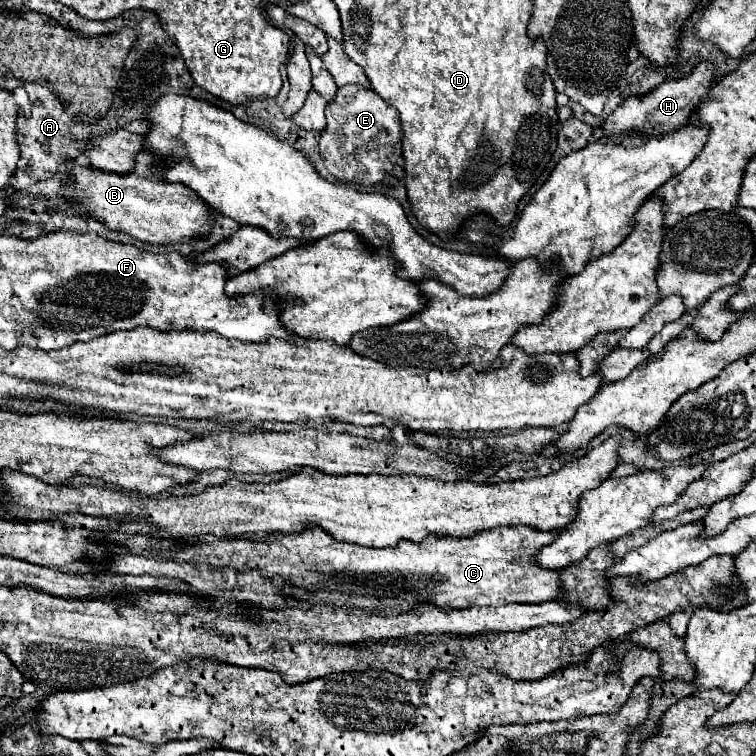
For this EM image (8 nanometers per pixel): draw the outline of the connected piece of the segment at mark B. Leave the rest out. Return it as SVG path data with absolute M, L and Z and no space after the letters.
M142 151L136 157L136 165L128 173L108 173L90 165L78 165L76 161L68 161L68 179L62 181L62 191L64 197L72 199L70 207L76 209L80 215L90 215L98 219L102 225L106 225L110 231L124 231L132 235L138 241L144 243L156 243L156 245L166 245L166 243L176 243L176 241L188 241L198 235L208 235L210 233L210 211L206 209L206 203L190 191L182 183L168 183L158 179L156 175L150 173L154 157L146 151Z

